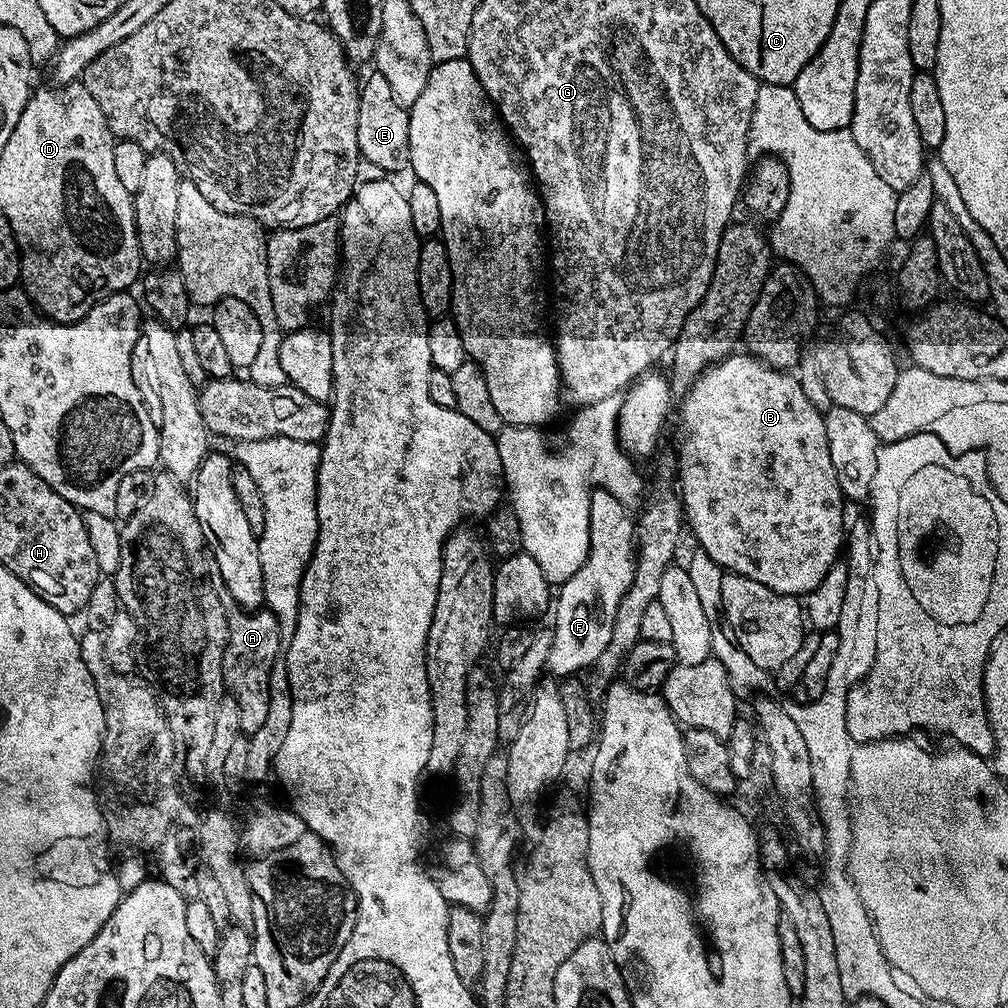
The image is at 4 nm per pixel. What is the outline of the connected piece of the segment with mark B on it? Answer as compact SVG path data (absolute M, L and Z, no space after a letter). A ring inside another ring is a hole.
M733 354L726 359L721 360L719 364L707 368L695 382L692 383L691 388L687 392L683 393L682 400L684 405L680 408L680 424L684 427L684 441L680 444L680 468L678 464L678 476L680 472L680 488L678 487L678 495L680 497L680 503L684 505L684 518L687 527L692 528L692 532L696 535L696 544L698 548L705 551L706 554L714 560L714 562L722 570L728 572L736 572L740 576L750 578L754 582L762 582L762 586L766 586L770 590L780 592L784 596L794 596L797 598L803 597L805 594L810 593L814 590L814 586L818 586L818 582L822 582L822 578L826 578L826 570L830 570L830 566L834 566L838 563L839 554L842 552L842 545L846 540L846 519L844 520L844 504L846 505L846 497L840 490L840 483L838 478L834 474L834 462L830 462L830 446L826 442L826 426L824 425L824 413L814 410L814 406L810 406L810 398L806 398L806 394L802 394L802 386L800 385L799 379L791 371L781 370L774 368L770 364L764 364L760 360L757 360L755 356L751 354Z

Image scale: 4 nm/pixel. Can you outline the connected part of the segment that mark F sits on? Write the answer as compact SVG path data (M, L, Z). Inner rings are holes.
M605 488L593 489L590 498L590 544L586 562L572 574L566 583L559 587L557 600L555 597L552 608L554 622L552 622L552 642L550 657L547 659L547 671L556 678L563 678L571 674L578 674L582 669L591 669L602 656L602 651L610 644L614 615L633 582L636 569L635 556L635 521L630 518L631 512L620 499L606 491Z

